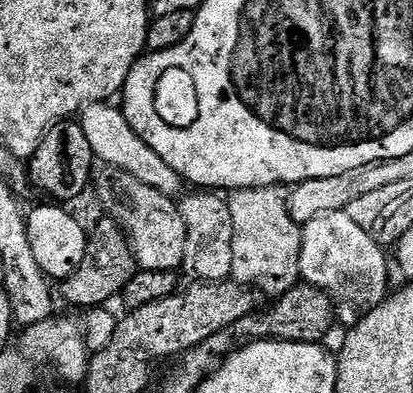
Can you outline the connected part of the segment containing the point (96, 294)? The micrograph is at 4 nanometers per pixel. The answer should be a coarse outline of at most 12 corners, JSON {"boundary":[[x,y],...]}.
{"boundary":[[109,215],[89,230],[84,263],[61,282],[82,311],[109,306],[135,272]]}

